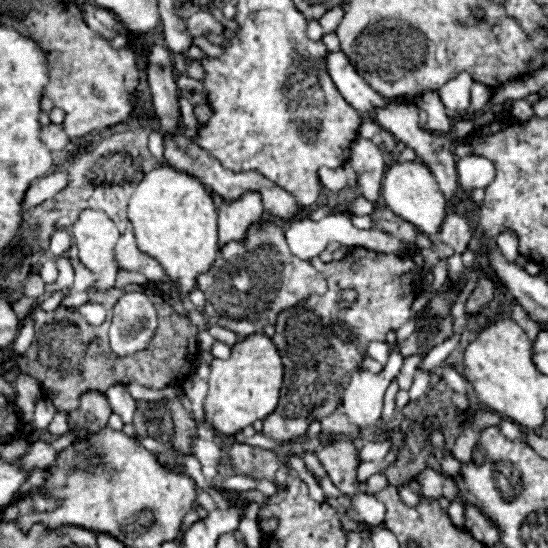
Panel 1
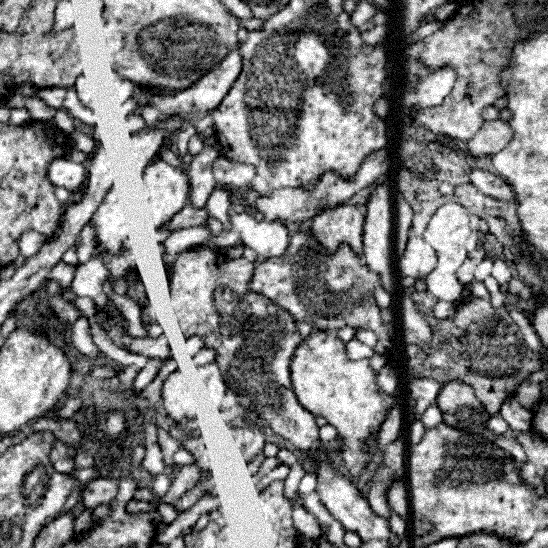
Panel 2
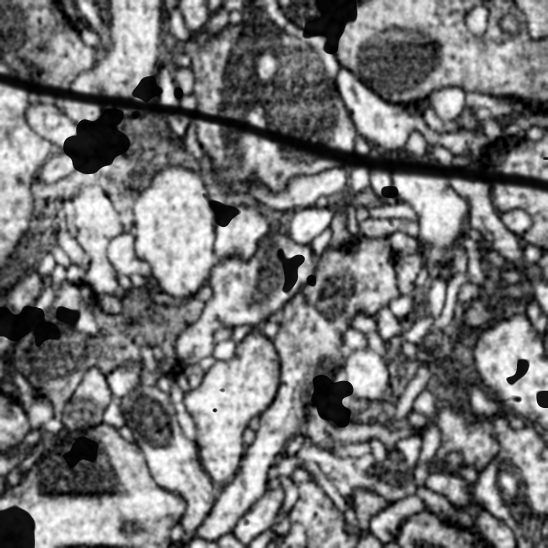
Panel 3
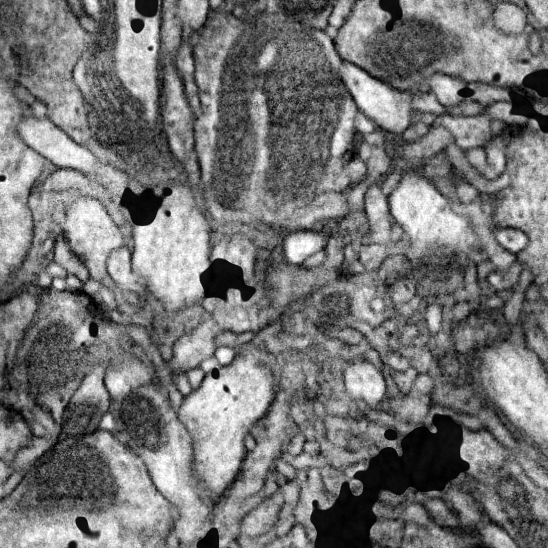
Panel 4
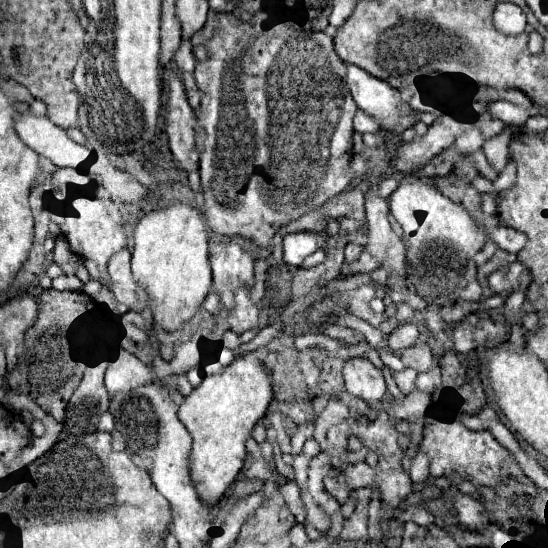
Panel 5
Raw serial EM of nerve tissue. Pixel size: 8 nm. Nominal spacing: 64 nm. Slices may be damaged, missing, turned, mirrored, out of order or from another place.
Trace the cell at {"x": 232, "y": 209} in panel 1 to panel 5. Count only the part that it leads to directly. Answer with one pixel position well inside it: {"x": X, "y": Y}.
{"x": 233, "y": 270}

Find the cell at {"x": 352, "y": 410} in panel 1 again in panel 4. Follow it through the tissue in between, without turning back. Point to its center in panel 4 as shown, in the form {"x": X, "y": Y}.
{"x": 365, "y": 383}

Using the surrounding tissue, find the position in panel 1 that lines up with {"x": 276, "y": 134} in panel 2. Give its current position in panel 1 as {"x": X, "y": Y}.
{"x": 301, "y": 138}

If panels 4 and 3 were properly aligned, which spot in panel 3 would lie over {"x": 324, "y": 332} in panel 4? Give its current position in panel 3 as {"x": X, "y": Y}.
{"x": 327, "y": 317}

